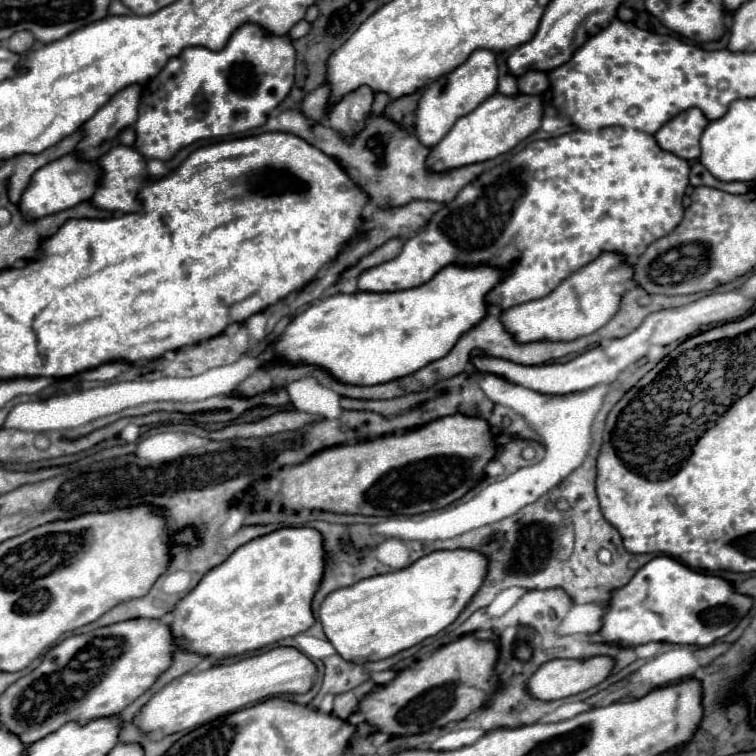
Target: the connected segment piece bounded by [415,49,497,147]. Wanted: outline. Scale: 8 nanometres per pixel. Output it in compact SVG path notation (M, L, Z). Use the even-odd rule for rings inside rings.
M477 49L469 55L469 59L443 75L445 79L433 81L419 99L417 115L415 115L415 131L423 145L435 147L455 125L459 117L475 111L487 97L497 93L497 61L495 53L489 49Z

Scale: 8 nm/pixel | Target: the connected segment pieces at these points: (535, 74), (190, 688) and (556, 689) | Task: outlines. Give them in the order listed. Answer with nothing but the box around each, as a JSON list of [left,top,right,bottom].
[[517,69,549,95],[135,647,317,735],[527,655,615,701]]

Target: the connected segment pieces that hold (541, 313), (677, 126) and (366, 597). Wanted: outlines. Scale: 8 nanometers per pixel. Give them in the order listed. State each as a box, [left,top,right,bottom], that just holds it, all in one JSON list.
[[501,253,635,343],[655,107,709,161],[319,549,487,663]]

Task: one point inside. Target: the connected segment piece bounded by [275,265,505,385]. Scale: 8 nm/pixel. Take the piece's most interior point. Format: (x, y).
(364, 338)

